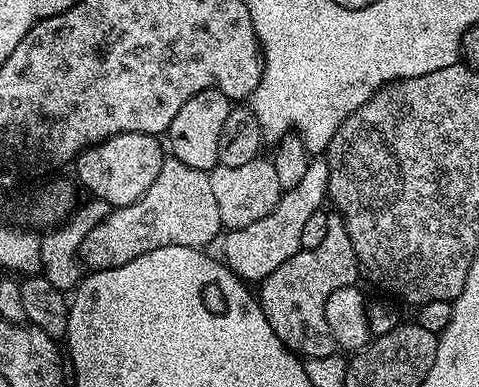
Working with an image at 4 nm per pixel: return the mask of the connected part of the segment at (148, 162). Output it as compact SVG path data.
M119 133L103 140L102 143L86 147L77 156L77 179L90 191L92 198L101 199L113 209L126 207L139 201L139 197L143 197L147 189L151 189L155 177L159 177L159 169L166 157L166 148L158 136Z

